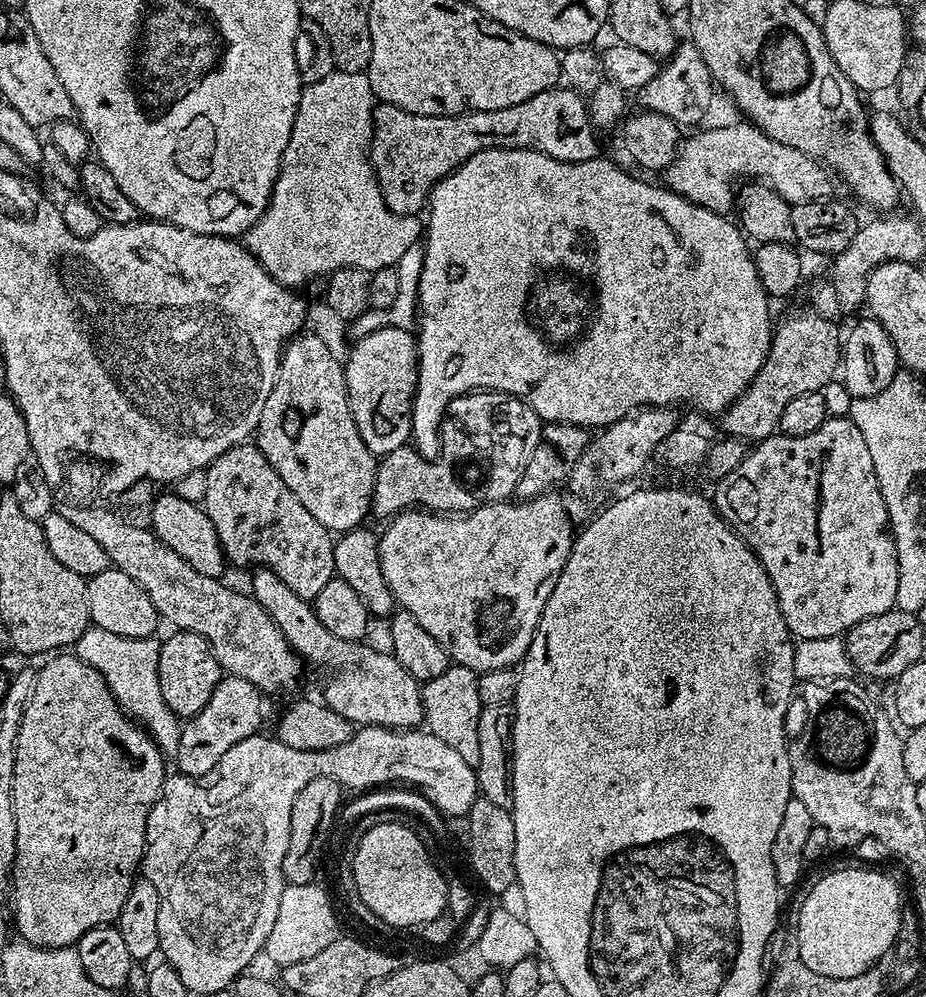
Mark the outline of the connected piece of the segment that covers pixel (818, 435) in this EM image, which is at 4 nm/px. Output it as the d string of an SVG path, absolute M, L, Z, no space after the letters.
M834 416L824 420L822 426L818 426L818 430L814 430L814 434L767 436L753 448L756 449L753 452L751 449L744 455L742 462L734 470L730 470L730 474L721 476L715 481L714 503L717 514L744 539L746 546L750 546L750 550L758 558L758 562L762 562L776 591L782 618L793 637L797 641L810 638L830 638L831 636L843 637L844 633L849 632L858 622L862 622L866 618L874 618L878 614L891 612L896 607L896 595L898 594L898 554L888 522L888 507L883 502L882 490L879 489L878 478L875 476L873 459L870 458L869 447L866 446L862 430L858 430L848 416Z

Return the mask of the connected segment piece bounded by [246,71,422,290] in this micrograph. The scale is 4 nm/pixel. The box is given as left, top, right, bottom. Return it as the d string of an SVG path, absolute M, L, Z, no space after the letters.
M331 72L326 74L318 82L304 84L300 90L300 101L298 102L298 114L294 118L294 130L290 130L290 142L286 142L286 150L282 154L280 163L280 173L276 179L276 184L272 187L272 197L268 203L268 209L260 216L260 221L246 233L246 247L256 261L262 265L271 276L280 284L285 284L287 288L293 290L303 289L303 284L307 280L312 280L315 276L327 277L336 271L337 268L357 268L366 270L369 274L390 268L396 265L398 258L406 254L410 246L414 246L421 239L422 224L416 216L399 216L394 214L386 206L382 196L382 190L376 181L376 175L372 169L372 161L368 158L368 148L372 144L372 111L375 110L378 101L370 86L370 78L367 72L350 74L349 72Z

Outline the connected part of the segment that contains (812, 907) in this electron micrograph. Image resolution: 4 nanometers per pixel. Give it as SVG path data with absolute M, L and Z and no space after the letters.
M840 868L826 873L805 894L794 923L802 962L826 978L858 978L890 950L898 934L901 907L900 888L884 872Z

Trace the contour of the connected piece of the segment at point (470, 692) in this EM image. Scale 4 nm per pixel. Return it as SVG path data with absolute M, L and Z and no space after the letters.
M452 664L438 678L423 681L420 689L424 707L424 724L427 731L433 732L446 746L450 746L470 765L478 764L478 718L481 702L478 698L477 673L463 668L461 664Z

